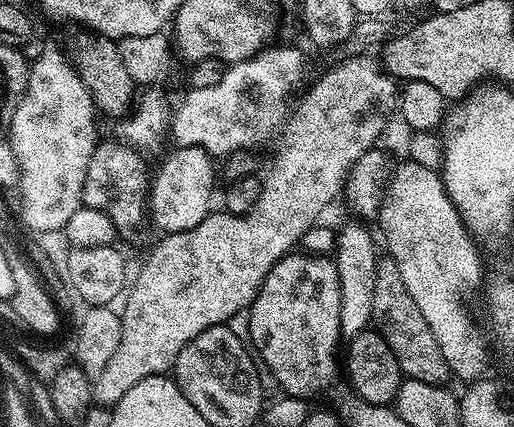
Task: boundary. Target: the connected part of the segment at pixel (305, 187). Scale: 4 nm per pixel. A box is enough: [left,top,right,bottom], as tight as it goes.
[92,54,398,406]

